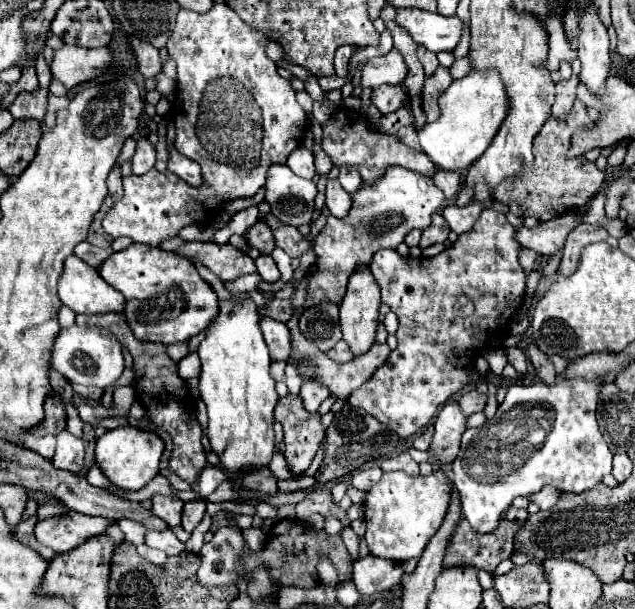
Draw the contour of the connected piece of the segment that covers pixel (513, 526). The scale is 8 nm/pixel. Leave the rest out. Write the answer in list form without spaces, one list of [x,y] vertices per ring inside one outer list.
[[[509,506],[509,510],[505,510],[503,518],[501,518],[501,526],[497,526],[497,530],[493,534],[477,534],[473,530],[469,530],[469,522],[459,522],[457,530],[453,532],[453,538],[451,538],[451,544],[447,548],[447,554],[445,554],[445,568],[453,568],[453,566],[473,566],[473,568],[481,568],[489,574],[495,572],[497,564],[505,558],[511,558],[511,554],[515,552],[515,534],[519,532],[519,528],[525,524],[527,520],[527,510],[519,510],[515,506]]]

